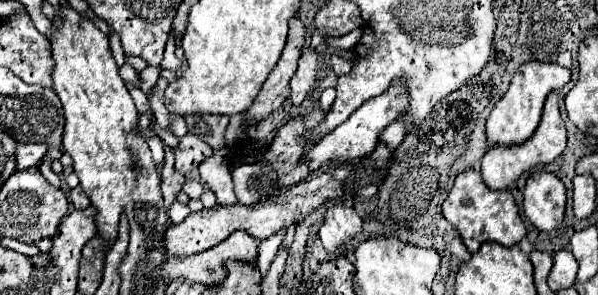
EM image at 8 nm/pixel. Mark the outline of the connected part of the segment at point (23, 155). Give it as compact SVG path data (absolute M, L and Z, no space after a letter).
M20 143L18 151L16 151L18 169L26 169L26 167L32 167L32 165L38 165L48 149L50 147L46 143Z

